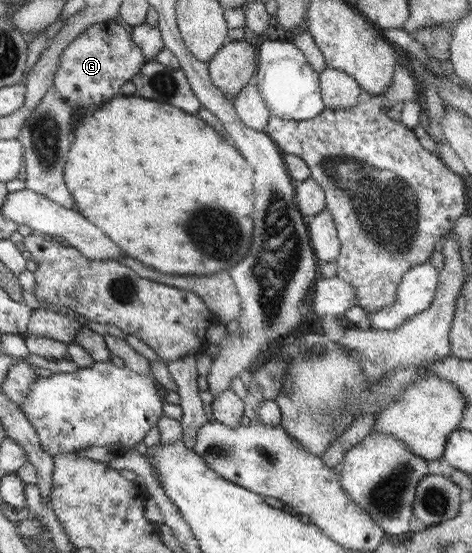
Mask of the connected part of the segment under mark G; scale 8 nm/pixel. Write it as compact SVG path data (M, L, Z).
M114 20L95 23L81 32L59 56L59 68L55 72L53 85L57 92L72 107L94 109L120 94L121 85L131 81L145 57L133 43L130 33Z

